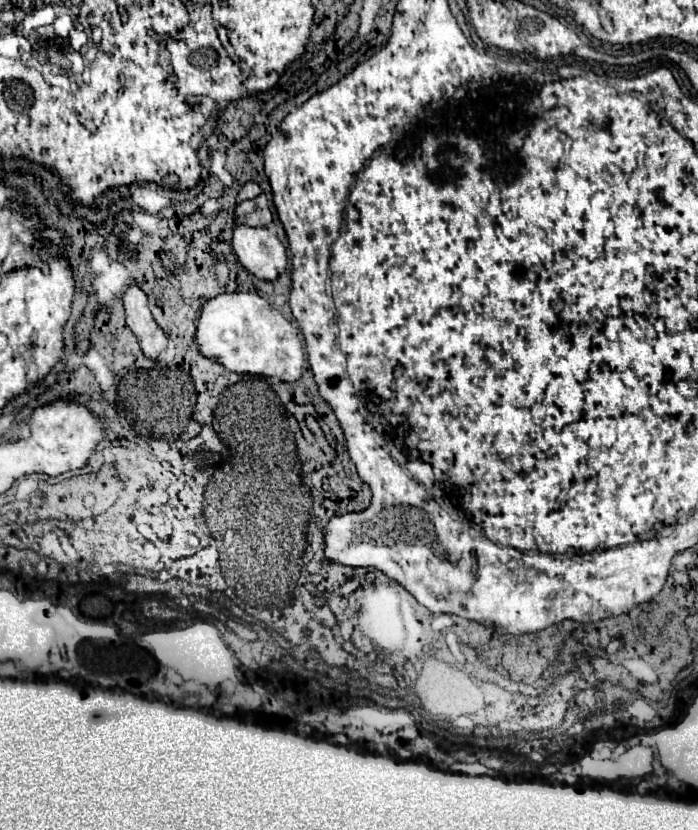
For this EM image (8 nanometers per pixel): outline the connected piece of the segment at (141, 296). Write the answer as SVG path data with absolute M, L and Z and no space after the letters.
M130 286L124 296L126 326L134 332L146 358L158 358L168 348L166 332L156 324L152 312L148 310L148 298L138 286Z

